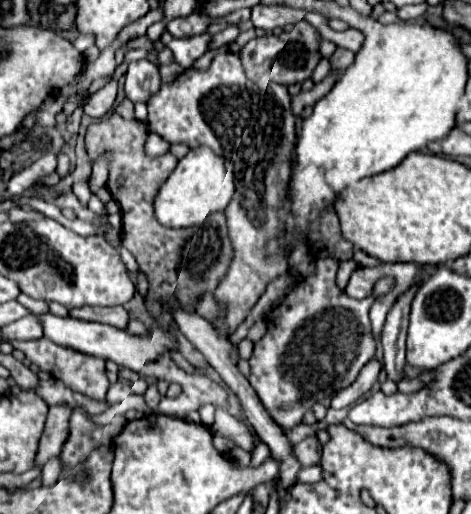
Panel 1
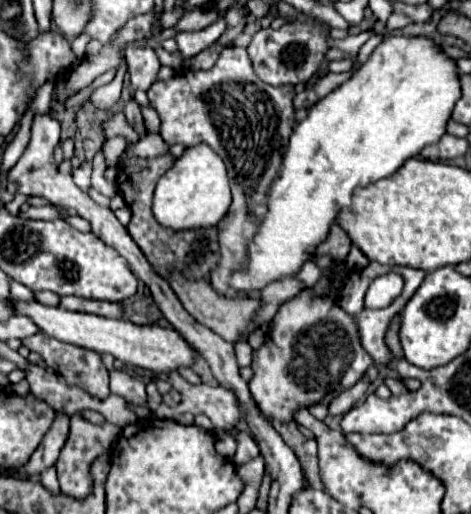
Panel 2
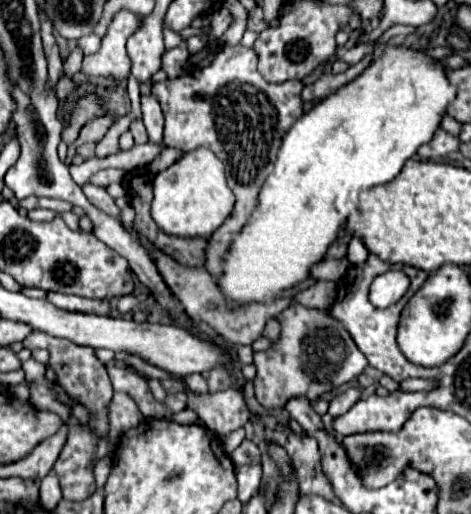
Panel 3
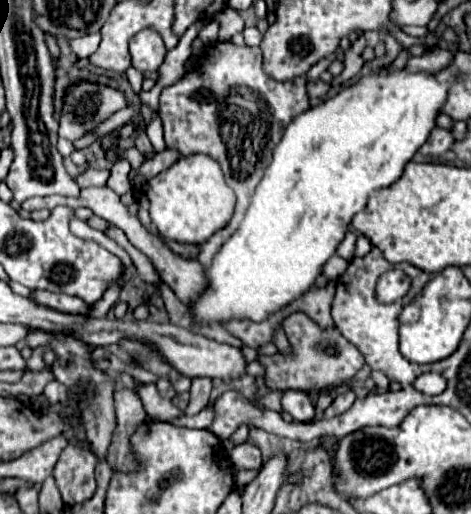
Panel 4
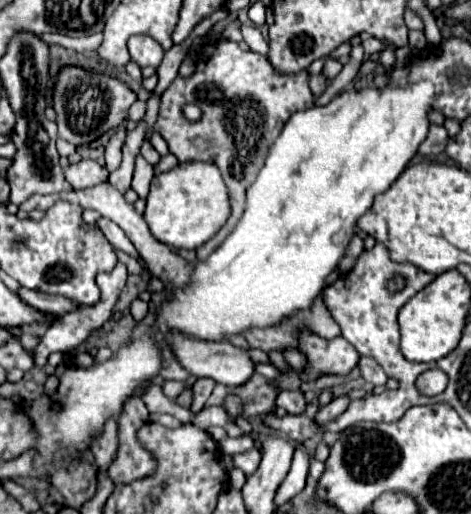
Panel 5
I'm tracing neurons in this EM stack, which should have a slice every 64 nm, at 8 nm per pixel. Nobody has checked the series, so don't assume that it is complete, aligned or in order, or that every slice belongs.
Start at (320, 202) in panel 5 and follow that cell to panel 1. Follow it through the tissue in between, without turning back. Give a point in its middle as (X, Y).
(405, 88)

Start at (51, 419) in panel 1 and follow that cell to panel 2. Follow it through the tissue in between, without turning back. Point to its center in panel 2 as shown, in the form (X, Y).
(53, 443)

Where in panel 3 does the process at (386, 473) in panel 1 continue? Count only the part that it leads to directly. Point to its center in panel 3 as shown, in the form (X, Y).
(411, 503)

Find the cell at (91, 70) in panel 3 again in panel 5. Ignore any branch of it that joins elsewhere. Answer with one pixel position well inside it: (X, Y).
(154, 12)

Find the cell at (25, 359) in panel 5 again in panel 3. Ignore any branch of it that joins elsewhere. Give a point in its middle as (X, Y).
(0, 360)

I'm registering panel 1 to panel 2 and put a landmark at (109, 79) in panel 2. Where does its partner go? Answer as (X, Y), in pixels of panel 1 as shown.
(106, 84)

